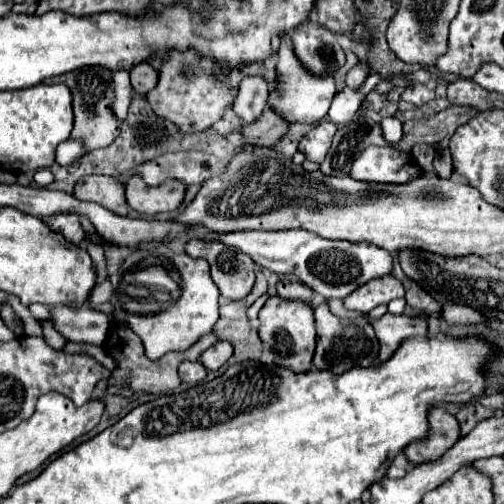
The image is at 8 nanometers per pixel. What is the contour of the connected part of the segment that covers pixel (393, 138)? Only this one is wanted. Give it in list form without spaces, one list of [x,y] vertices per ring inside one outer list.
[[[394,116],[382,118],[380,126],[382,126],[382,136],[386,138],[388,144],[398,144],[402,140],[402,122],[398,118]]]

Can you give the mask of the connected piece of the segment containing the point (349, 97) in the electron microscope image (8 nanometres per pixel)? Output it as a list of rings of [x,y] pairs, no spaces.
[[[370,74],[370,78],[364,82],[362,88],[358,88],[358,90],[352,90],[352,88],[340,90],[340,92],[334,96],[334,100],[332,100],[332,106],[330,106],[330,110],[328,110],[328,118],[330,118],[334,124],[338,124],[338,126],[350,122],[350,120],[358,114],[360,104],[362,104],[362,100],[366,98],[366,94],[368,94],[370,90],[374,90],[376,84],[380,84],[382,80],[384,80],[384,78],[382,78],[380,74]]]

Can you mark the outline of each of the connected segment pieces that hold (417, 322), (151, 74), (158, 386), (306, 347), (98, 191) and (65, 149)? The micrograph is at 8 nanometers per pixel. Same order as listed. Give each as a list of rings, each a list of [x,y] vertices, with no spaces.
[[[386,312],[380,320],[370,320],[364,316],[376,330],[376,338],[380,342],[380,352],[378,352],[378,362],[386,362],[398,346],[416,336],[426,336],[428,334],[428,322],[422,318],[410,318],[404,314],[390,314]]]
[[[146,62],[136,64],[136,66],[130,70],[130,84],[134,86],[136,92],[146,94],[146,92],[150,92],[150,90],[158,84],[158,70],[152,68],[152,66],[146,64]]]
[[[114,320],[112,326],[110,326],[110,332],[108,332],[108,338],[104,342],[104,350],[118,362],[118,368],[112,372],[112,378],[108,380],[110,384],[122,384],[124,380],[130,382],[130,388],[134,392],[148,392],[148,394],[164,394],[164,392],[170,392],[174,388],[180,386],[180,378],[178,378],[178,364],[182,360],[198,360],[200,354],[216,342],[216,336],[214,334],[208,334],[204,338],[200,338],[194,346],[190,346],[190,350],[184,350],[184,352],[170,352],[170,354],[164,354],[160,360],[152,362],[146,358],[144,354],[144,348],[142,348],[142,342],[140,338],[128,328],[126,322],[120,322],[120,320]]]
[[[270,296],[264,308],[260,310],[260,338],[268,348],[274,350],[274,362],[278,366],[290,368],[294,372],[310,370],[310,362],[316,348],[316,330],[314,330],[314,312],[308,302],[290,302],[280,296]]]
[[[84,176],[76,182],[72,194],[82,202],[96,202],[114,214],[126,216],[130,212],[124,198],[124,186],[114,182],[112,176]]]
[[[66,140],[66,142],[62,142],[62,144],[58,146],[58,150],[56,150],[56,162],[58,162],[60,166],[68,166],[68,164],[72,164],[74,160],[82,158],[84,154],[86,154],[86,150],[84,150],[84,144],[82,144],[80,140]]]

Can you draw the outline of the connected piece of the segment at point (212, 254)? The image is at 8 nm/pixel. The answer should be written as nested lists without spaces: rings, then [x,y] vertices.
[[[192,238],[186,242],[186,254],[190,258],[204,258],[210,264],[210,274],[220,294],[228,300],[242,300],[254,286],[254,262],[238,248],[230,248],[222,242],[206,242]]]

